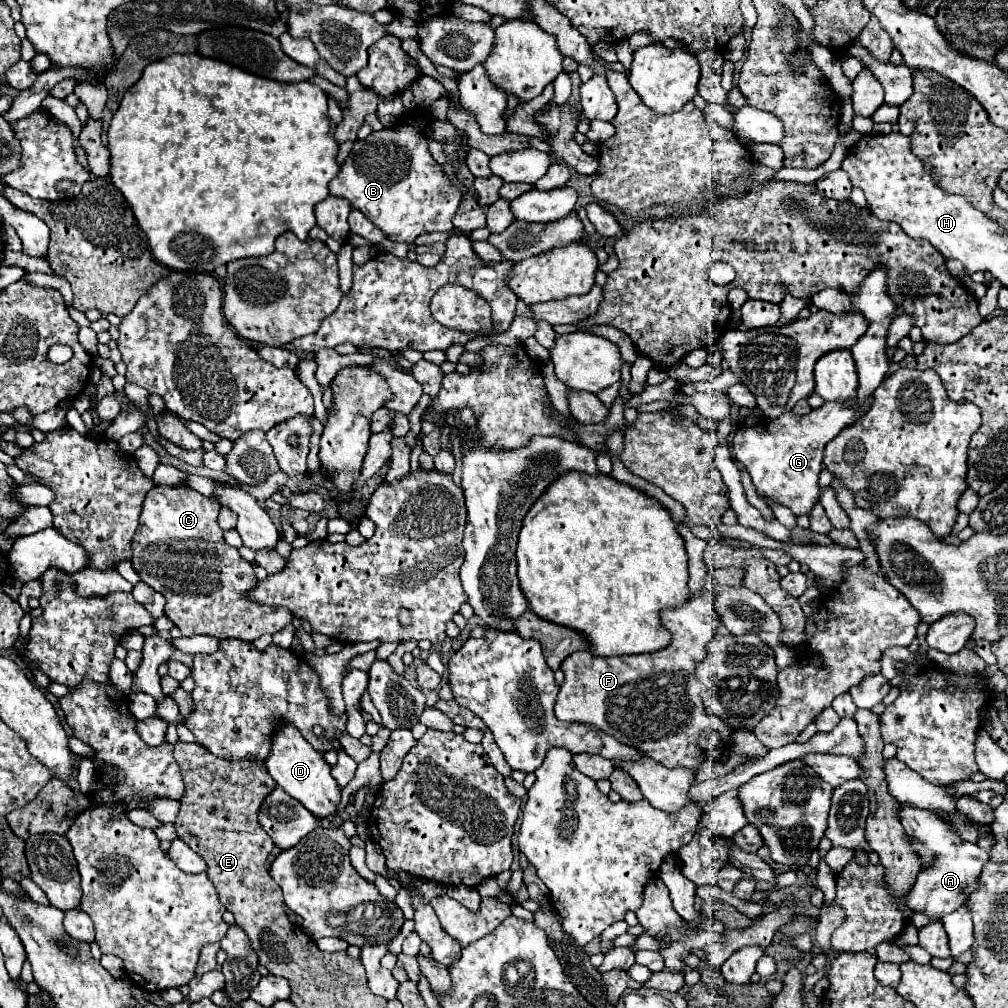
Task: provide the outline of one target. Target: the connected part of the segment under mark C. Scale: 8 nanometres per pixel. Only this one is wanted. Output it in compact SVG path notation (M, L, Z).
M154 486L142 504L140 524L132 540L132 566L138 570L144 584L154 588L166 598L164 614L180 628L182 636L206 634L218 640L238 638L254 642L262 634L276 634L292 622L292 612L284 606L252 604L246 594L256 586L258 578L254 568L240 558L238 550L228 546L222 538L222 530L216 522L220 504L214 498L206 498L188 486Z

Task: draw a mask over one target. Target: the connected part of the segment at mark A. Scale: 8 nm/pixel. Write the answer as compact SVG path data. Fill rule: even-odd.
M900 804L898 818L908 836L914 836L924 846L936 850L934 864L930 868L920 870L906 904L910 906L912 912L922 912L930 918L942 918L944 914L956 910L956 906L960 906L960 902L964 902L968 894L976 890L976 878L980 878L980 870L988 862L988 852L976 844L964 842L944 820L936 818L934 814L928 814L928 810L920 810L910 804Z

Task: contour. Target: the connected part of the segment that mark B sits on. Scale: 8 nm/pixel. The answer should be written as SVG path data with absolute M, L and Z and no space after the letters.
M416 108L416 110L406 112L404 118L398 120L394 126L382 128L380 132L372 132L366 140L358 140L354 144L354 152L344 160L340 174L330 182L332 196L350 200L350 204L356 210L368 214L366 218L374 226L378 226L386 238L394 242L412 244L420 234L426 234L426 232L450 232L454 228L452 218L462 200L462 192L446 178L444 168L432 158L428 150L426 132L424 132L426 126L428 126L426 110Z

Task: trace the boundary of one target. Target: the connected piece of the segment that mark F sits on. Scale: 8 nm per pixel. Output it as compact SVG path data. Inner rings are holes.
M714 570L698 598L688 600L684 606L676 610L664 610L662 624L672 632L672 644L660 652L640 654L640 656L614 656L614 658L592 656L590 652L570 654L562 662L562 670L566 678L558 690L556 704L554 704L556 718L564 722L594 724L596 728L614 736L618 742L624 742L626 746L644 752L648 758L664 764L666 768L690 768L694 774L698 774L700 764L708 760L724 758L724 752L730 744L730 736L734 730L724 720L706 712L700 694L702 686L698 684L698 678L694 674L696 664L706 658L706 644L710 642L712 634L716 634L720 626L720 618L712 612L708 600L714 596L714 588L718 584L742 586L742 570Z

